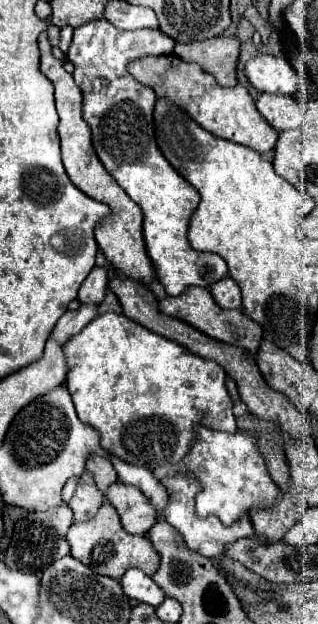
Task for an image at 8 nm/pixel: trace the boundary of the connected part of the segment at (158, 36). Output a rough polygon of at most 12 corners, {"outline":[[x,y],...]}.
{"outline":[[74,29],[68,61],[98,159],[144,213],[168,295],[226,261],[188,241],[200,195],[154,139],[152,89],[126,65],[160,29]]}

